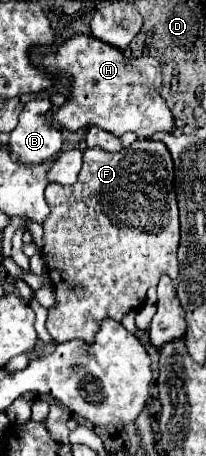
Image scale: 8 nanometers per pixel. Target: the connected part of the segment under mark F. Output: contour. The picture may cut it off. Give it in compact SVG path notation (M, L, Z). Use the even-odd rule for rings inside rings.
M137 139L133 141L127 149L117 151L117 153L109 153L103 151L101 147L93 147L93 149L85 149L83 151L83 169L77 177L77 183L73 185L61 185L61 183L49 183L45 189L45 199L51 207L51 213L47 215L47 219L43 221L43 257L49 269L49 279L55 287L57 293L57 305L53 309L49 309L49 317L47 317L47 331L51 333L51 337L59 343L63 341L71 341L71 339L83 339L83 341L91 341L95 331L99 329L101 321L105 317L111 317L115 321L121 321L123 313L127 313L129 309L139 309L145 301L145 293L149 287L155 287L159 283L161 273L169 273L171 279L177 279L179 273L179 261L177 261L177 247L179 247L179 213L177 213L177 201L175 201L175 169L173 169L173 159L169 155L169 149L165 147L165 143L161 141L149 141L149 139Z

